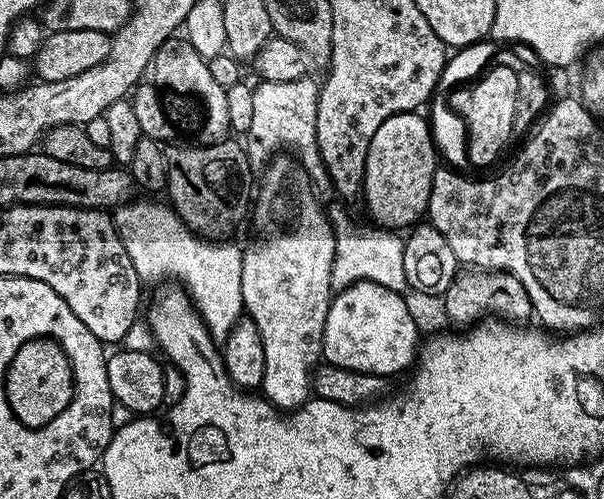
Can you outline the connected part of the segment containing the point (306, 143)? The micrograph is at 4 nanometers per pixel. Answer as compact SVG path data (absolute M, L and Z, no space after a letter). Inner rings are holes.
M305 76L300 79L293 80L292 82L286 83L268 83L264 82L260 84L260 88L256 88L253 93L253 110L252 110L252 118L250 123L247 125L244 135L246 135L246 140L243 141L243 148L246 149L246 156L249 158L250 167L253 171L261 171L264 167L269 164L269 161L272 160L276 155L276 150L288 150L293 157L302 165L302 167L307 172L307 176L311 180L311 183L314 185L314 192L318 195L318 200L321 201L323 204L329 203L331 201L331 192L332 189L330 187L330 175L327 174L326 167L323 164L323 160L320 158L319 154L319 146L316 142L316 112L319 110L319 90L320 84L319 81L316 79L315 81L311 79L310 76Z

